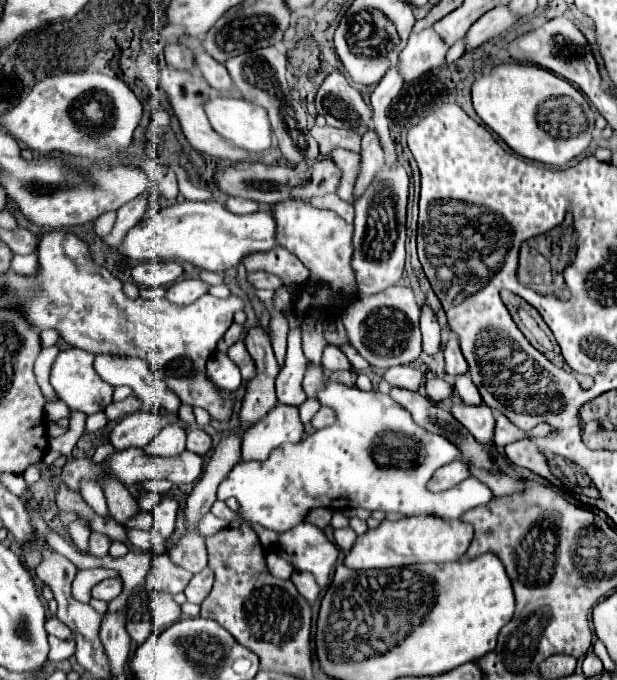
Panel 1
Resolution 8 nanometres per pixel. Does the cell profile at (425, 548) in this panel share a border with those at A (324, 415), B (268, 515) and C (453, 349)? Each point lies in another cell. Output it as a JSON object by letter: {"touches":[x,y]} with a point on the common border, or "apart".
{"A":"apart","B":{"touches":[426,513]},"C":"apart"}

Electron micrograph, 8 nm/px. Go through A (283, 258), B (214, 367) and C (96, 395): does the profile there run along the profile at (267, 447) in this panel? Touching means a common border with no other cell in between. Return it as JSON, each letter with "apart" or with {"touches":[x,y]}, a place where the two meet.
{"A":"apart","B":"apart","C":"apart"}

